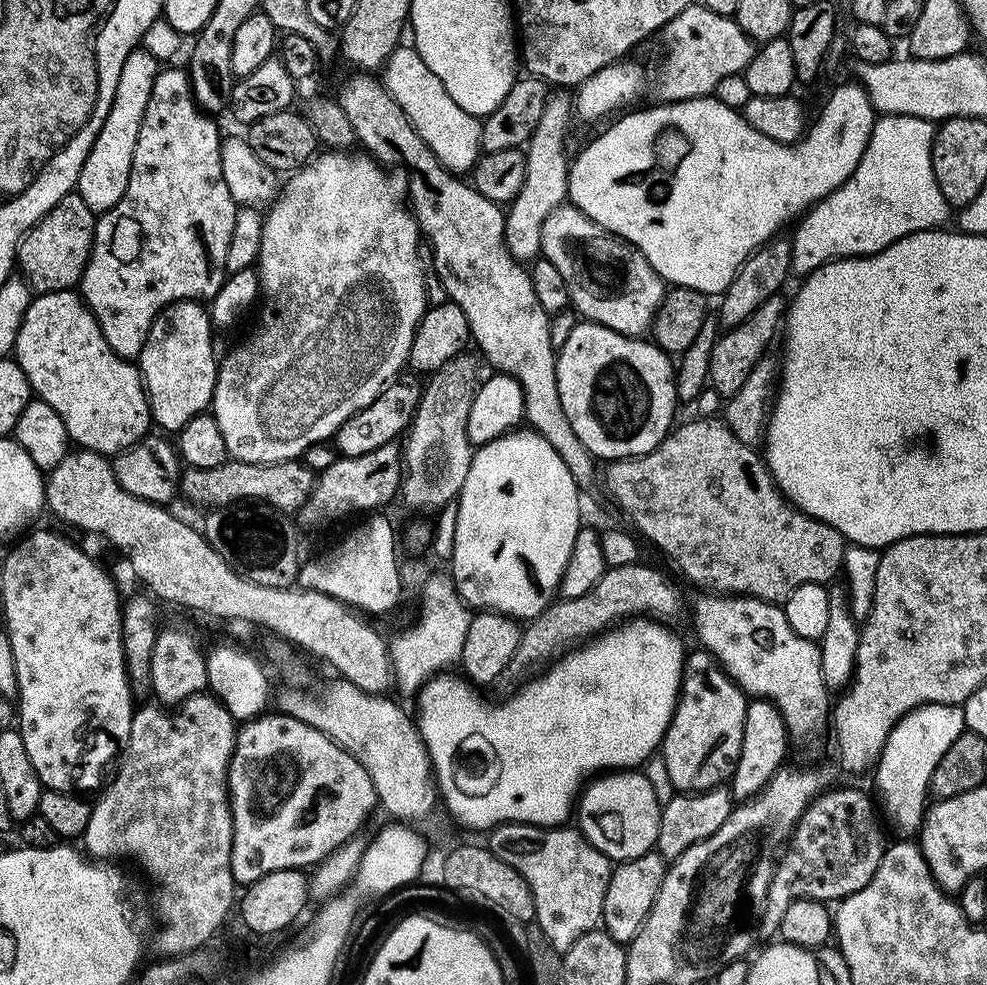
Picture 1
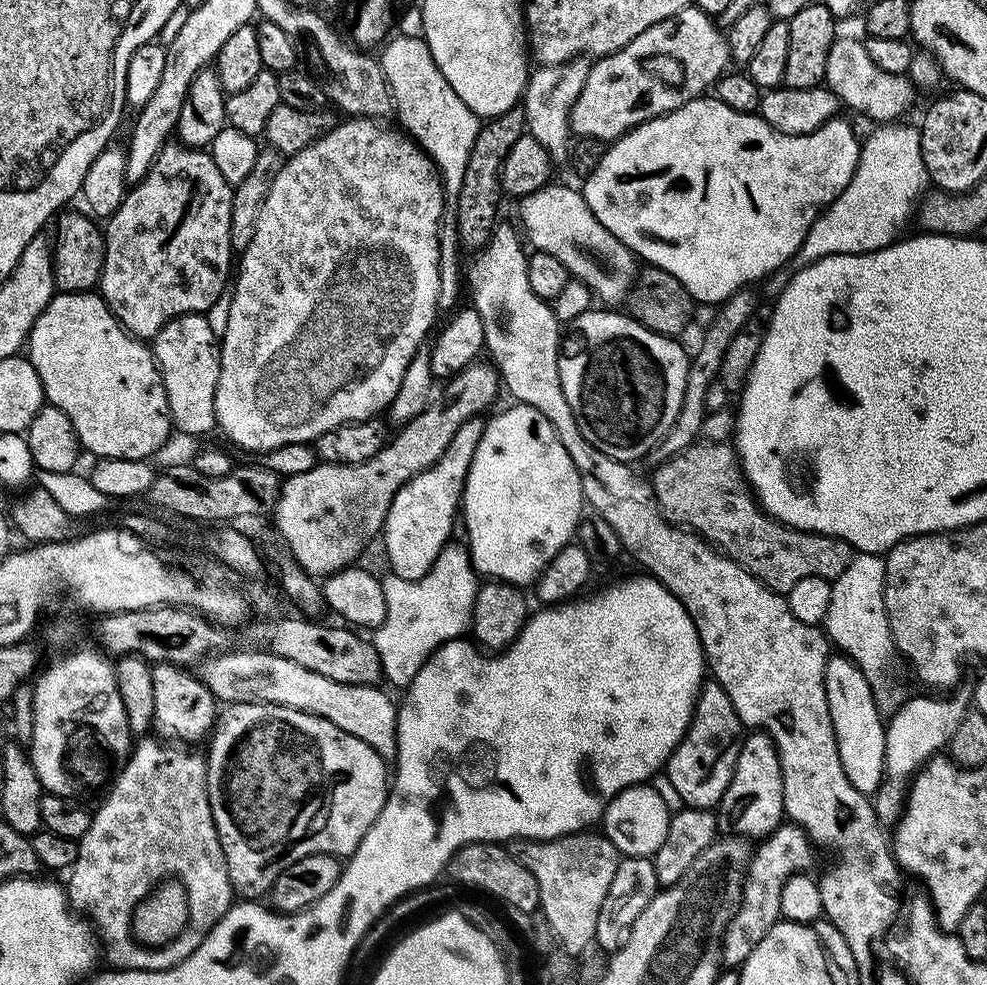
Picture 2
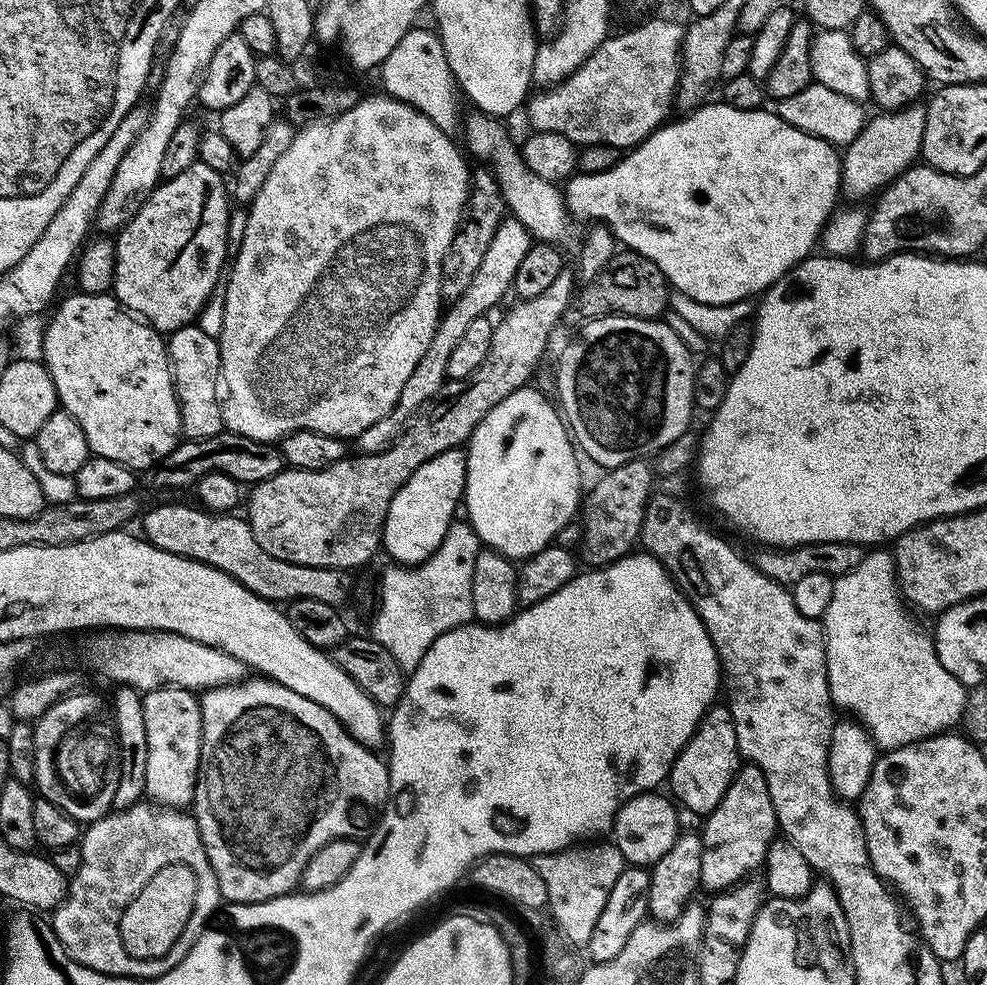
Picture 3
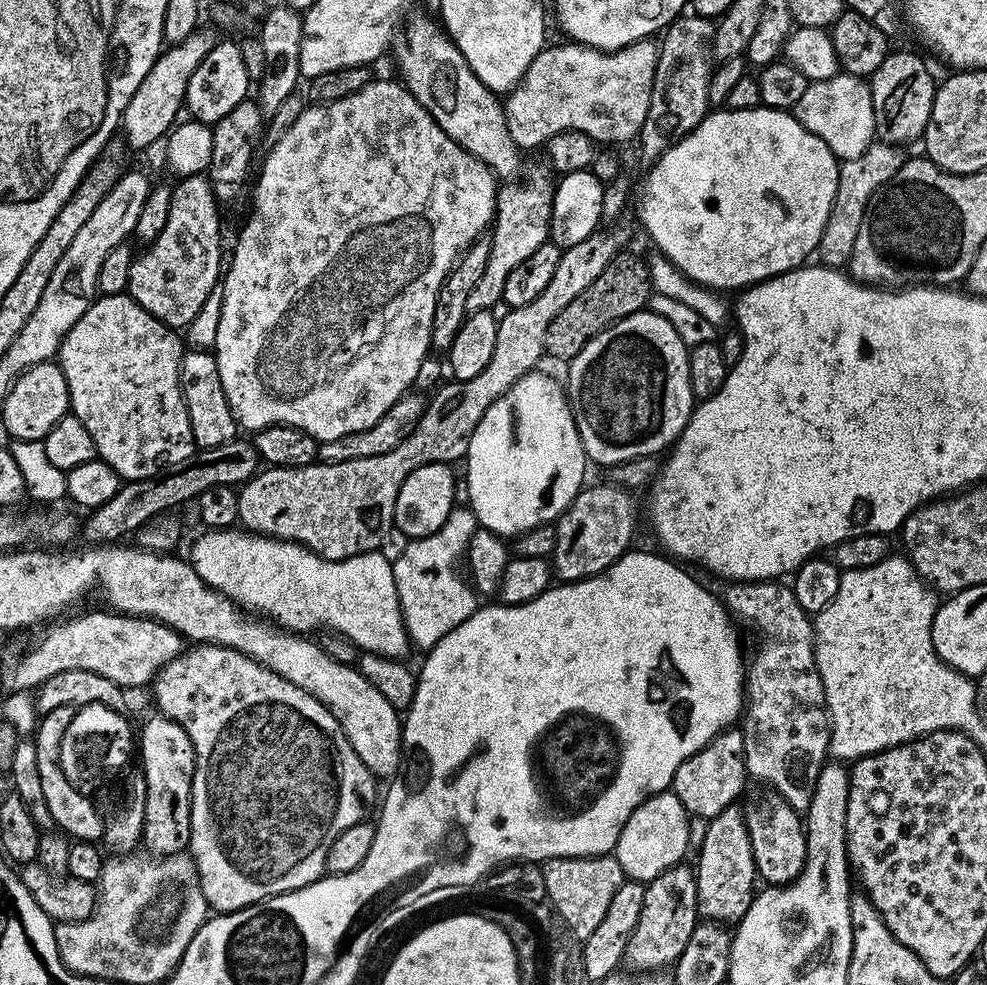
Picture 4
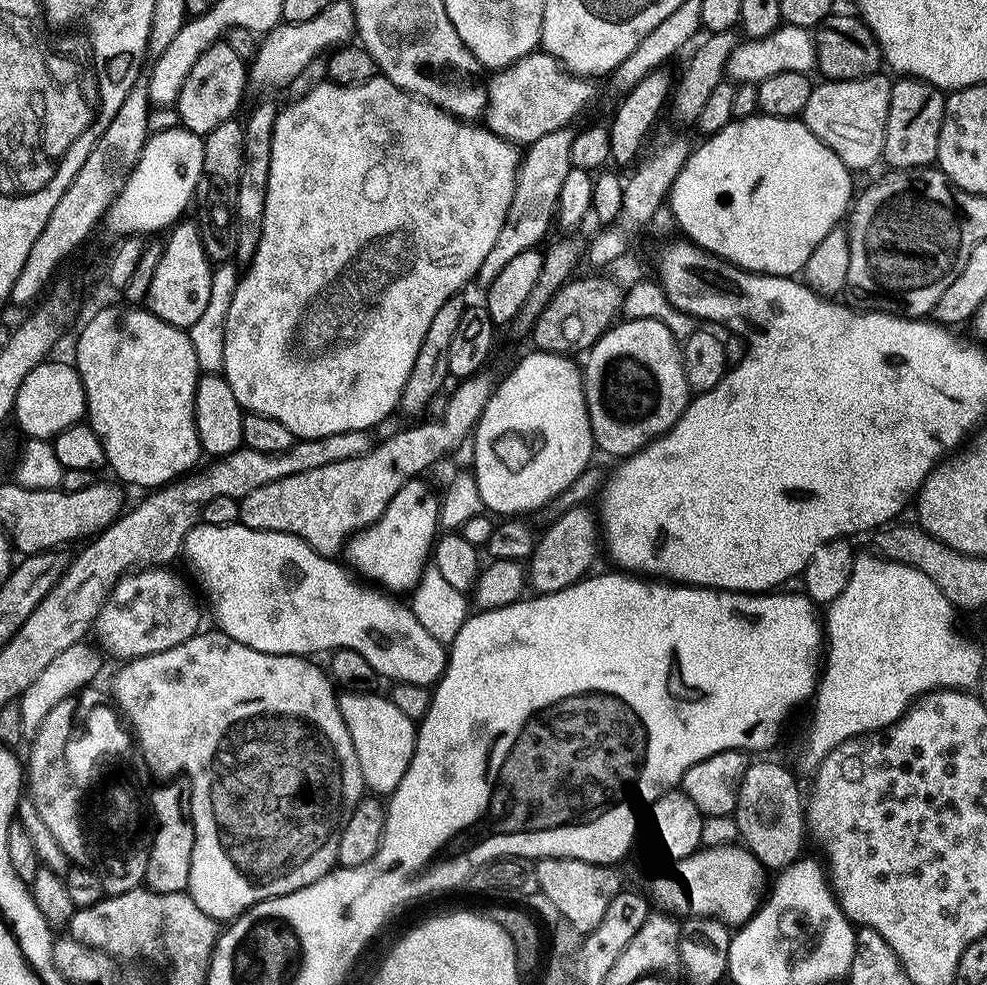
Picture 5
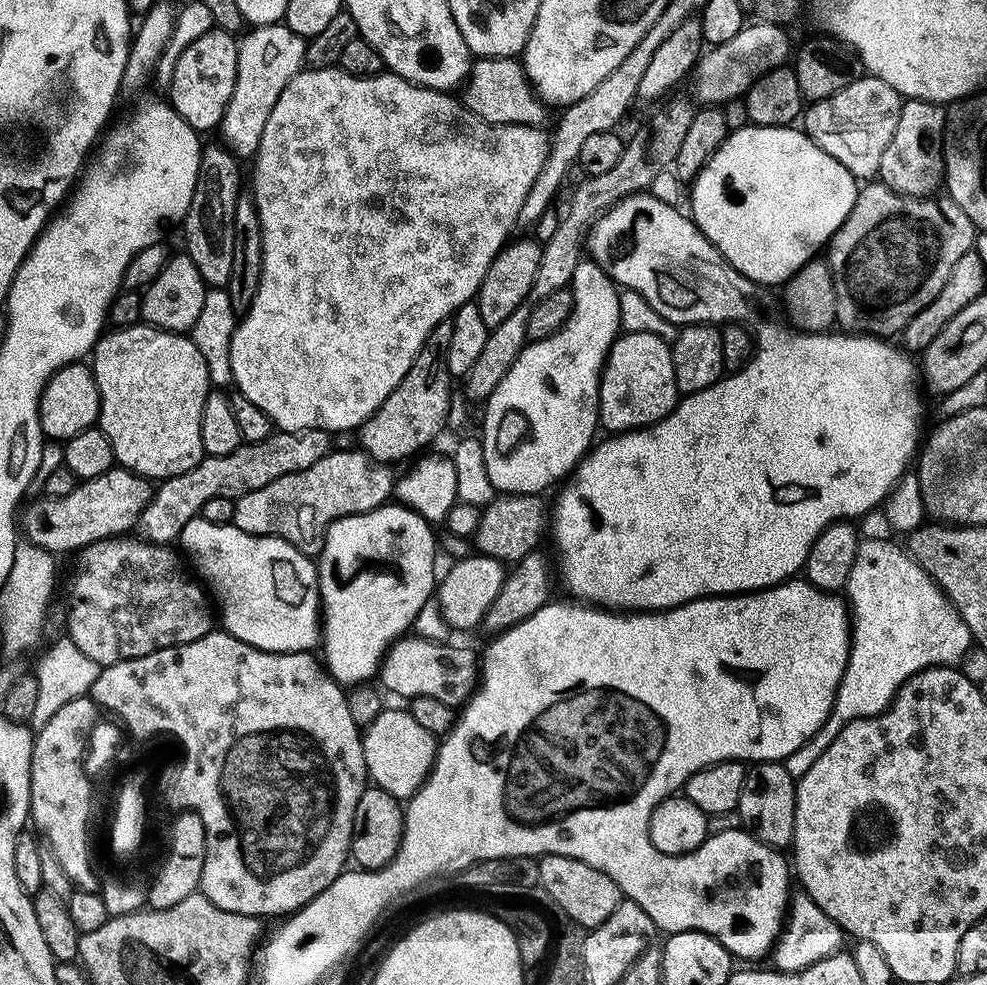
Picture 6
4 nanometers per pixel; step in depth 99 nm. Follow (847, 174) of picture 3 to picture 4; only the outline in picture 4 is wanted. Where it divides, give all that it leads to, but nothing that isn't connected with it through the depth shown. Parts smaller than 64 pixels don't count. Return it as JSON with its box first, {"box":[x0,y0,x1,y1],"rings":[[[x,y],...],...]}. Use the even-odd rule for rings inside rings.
{"box":[818,142,906,269],"rings":[[[873,142],[866,151],[858,154],[858,158],[850,158],[840,164],[838,174],[838,190],[834,190],[834,202],[830,206],[830,214],[826,218],[826,226],[822,230],[818,249],[819,263],[825,268],[843,269],[848,259],[854,254],[854,242],[858,239],[858,230],[862,227],[862,218],[866,218],[866,206],[870,198],[884,184],[889,184],[902,170],[906,156],[895,144]]]}

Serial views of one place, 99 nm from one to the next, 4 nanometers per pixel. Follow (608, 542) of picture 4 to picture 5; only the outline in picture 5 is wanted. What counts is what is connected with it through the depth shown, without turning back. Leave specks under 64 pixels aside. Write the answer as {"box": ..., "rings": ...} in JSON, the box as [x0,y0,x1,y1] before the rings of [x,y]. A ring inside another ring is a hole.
{"box":[526,506,602,593],"rings":[[[581,506],[566,510],[566,514],[547,525],[548,529],[544,533],[539,533],[536,548],[526,560],[526,580],[533,593],[566,590],[593,571],[592,563],[596,555],[602,552],[602,528],[597,513],[590,509]]]}

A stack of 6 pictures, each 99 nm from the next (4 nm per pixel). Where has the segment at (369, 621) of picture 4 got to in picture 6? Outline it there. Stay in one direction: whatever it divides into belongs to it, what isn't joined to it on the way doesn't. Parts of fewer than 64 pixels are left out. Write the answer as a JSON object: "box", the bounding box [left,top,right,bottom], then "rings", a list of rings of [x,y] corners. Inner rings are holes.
{"box":[179,517,478,706],"rings":[[[196,517],[183,527],[179,545],[196,566],[211,592],[222,618],[221,627],[231,636],[267,652],[312,652],[322,640],[320,578],[313,557],[304,556],[284,539],[246,534],[229,524],[212,523]],[[405,635],[389,647],[378,673],[379,683],[403,698],[425,696],[453,706],[463,705],[478,684],[478,656],[468,648],[451,648],[449,644]]]}

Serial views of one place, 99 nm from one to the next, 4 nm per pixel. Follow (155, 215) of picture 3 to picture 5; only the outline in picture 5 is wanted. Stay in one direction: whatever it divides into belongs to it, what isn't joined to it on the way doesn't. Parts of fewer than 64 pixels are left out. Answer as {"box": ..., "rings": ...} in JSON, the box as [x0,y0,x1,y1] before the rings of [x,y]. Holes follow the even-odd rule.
{"box":[146,223,214,330],"rings":[[[177,223],[167,233],[164,240],[164,253],[150,281],[146,308],[158,318],[162,318],[162,322],[188,330],[194,326],[194,322],[198,321],[206,309],[214,265],[202,246],[200,231],[195,223],[184,223]]]}

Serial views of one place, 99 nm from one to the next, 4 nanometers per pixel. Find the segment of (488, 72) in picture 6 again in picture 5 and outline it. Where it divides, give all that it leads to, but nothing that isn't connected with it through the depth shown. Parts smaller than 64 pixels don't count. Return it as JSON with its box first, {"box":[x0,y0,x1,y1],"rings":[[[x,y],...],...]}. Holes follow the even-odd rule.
{"box":[483,50,596,146],"rings":[[[537,50],[528,52],[510,66],[501,68],[487,77],[488,105],[484,107],[483,123],[494,134],[517,146],[538,142],[550,130],[569,127],[575,116],[584,112],[596,88],[591,79],[573,76],[550,53]]]}

